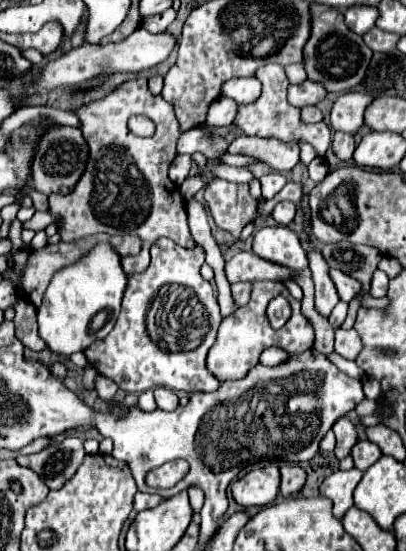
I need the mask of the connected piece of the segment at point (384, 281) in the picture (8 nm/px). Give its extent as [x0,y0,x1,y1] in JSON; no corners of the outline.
[370,269,388,297]

